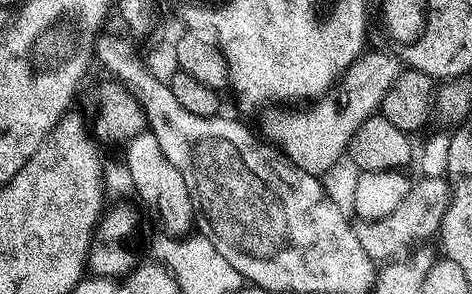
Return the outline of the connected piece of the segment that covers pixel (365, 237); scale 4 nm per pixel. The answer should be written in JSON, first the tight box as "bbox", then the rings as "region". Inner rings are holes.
{"bbox":[355,177,448,264],"region":[[[417,177],[412,183],[410,192],[406,192],[406,200],[390,212],[390,216],[382,216],[378,220],[363,220],[355,223],[358,244],[362,244],[362,252],[370,256],[377,264],[387,263],[395,259],[404,249],[415,247],[423,238],[439,235],[442,216],[448,207],[448,180],[443,178]],[[416,242],[416,243],[415,243]],[[408,246],[408,247],[407,247]]]}

